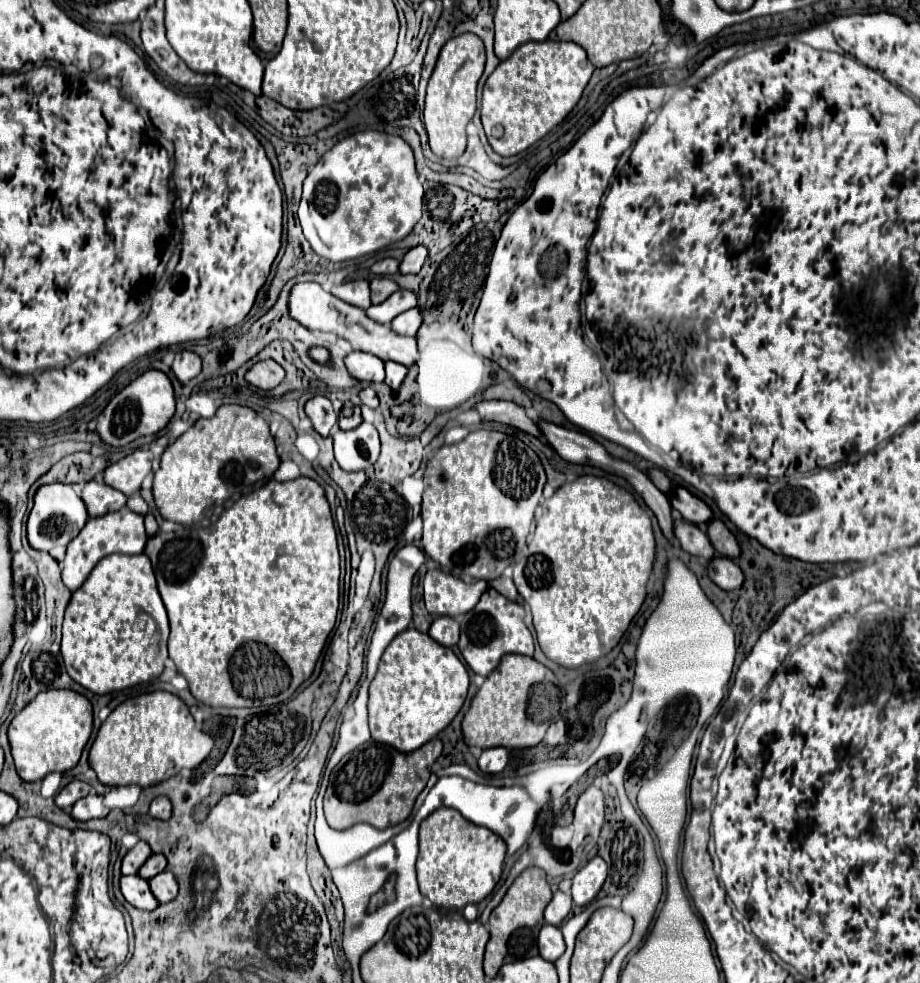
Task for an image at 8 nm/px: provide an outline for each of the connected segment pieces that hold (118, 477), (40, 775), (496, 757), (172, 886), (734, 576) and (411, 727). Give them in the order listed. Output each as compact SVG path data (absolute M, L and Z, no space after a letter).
M135 450L105 470L105 482L109 482L109 486L123 492L125 496L133 496L139 492L143 478L151 472L151 464L151 450Z
M47 690L37 694L11 722L9 742L17 774L25 782L43 780L51 772L67 772L77 766L93 732L91 702L73 690Z
M487 748L479 756L479 768L485 774L503 772L507 762L509 762L509 752L505 748Z
M163 870L155 878L151 878L149 888L153 890L153 896L157 898L159 904L171 902L177 896L177 882L175 882L175 876L169 870Z
M713 558L709 562L711 580L723 590L737 590L743 586L743 572L735 560L729 558Z
M407 628L383 652L377 676L373 678L369 688L369 728L373 740L389 744L399 752L413 752L421 748L425 742L435 738L441 730L445 730L451 724L451 720L465 704L467 690L469 690L469 674L463 662L455 656L453 648L441 646L429 634L423 634L415 628Z

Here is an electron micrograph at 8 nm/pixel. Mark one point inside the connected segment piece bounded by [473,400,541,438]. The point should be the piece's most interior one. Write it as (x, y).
(491, 410)

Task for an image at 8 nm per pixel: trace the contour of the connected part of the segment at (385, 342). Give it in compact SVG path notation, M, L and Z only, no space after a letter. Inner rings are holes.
M297 282L289 292L287 306L289 306L289 316L293 320L301 322L307 328L319 330L323 334L345 338L353 344L355 350L371 352L371 354L379 356L381 360L393 360L393 362L399 362L405 366L413 366L413 362L417 360L417 338L415 336L401 336L401 334L393 332L391 326L373 322L371 318L367 318L365 310L345 304L343 300L325 292L315 282Z

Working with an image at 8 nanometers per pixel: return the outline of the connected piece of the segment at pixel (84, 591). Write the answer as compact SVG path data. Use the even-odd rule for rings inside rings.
M145 554L105 556L89 574L85 584L73 592L63 620L61 654L69 676L93 694L107 694L131 688L135 684L157 678L167 660L169 620L163 604L151 560Z

